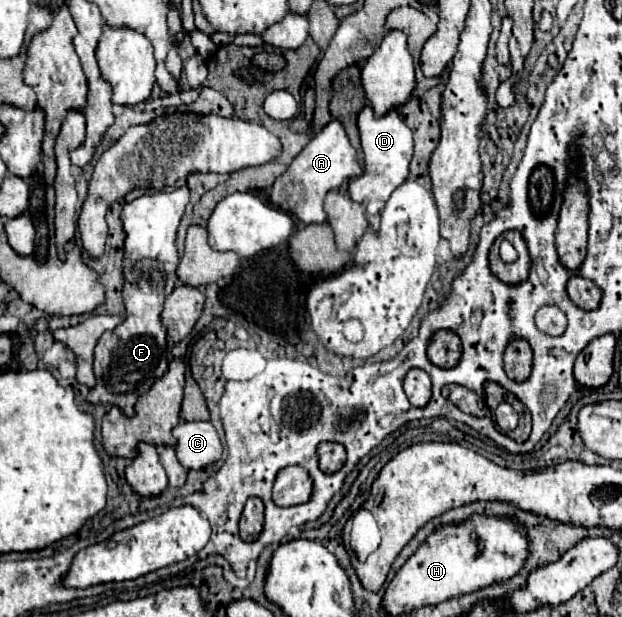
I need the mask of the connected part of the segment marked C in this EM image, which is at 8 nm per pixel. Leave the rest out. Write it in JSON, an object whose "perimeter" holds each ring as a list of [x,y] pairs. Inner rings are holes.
{"perimeter":[[[181,421],[173,435],[177,437],[177,459],[185,469],[203,469],[221,459],[223,445],[211,421]]]}

